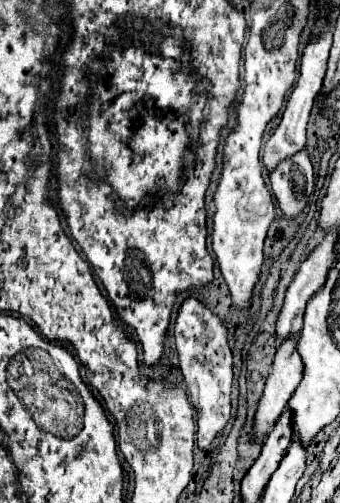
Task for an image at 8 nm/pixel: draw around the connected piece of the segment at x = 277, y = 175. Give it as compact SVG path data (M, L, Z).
M306 150L298 152L286 162L280 162L272 172L270 182L276 204L282 210L284 218L292 220L302 214L314 190L314 172Z

